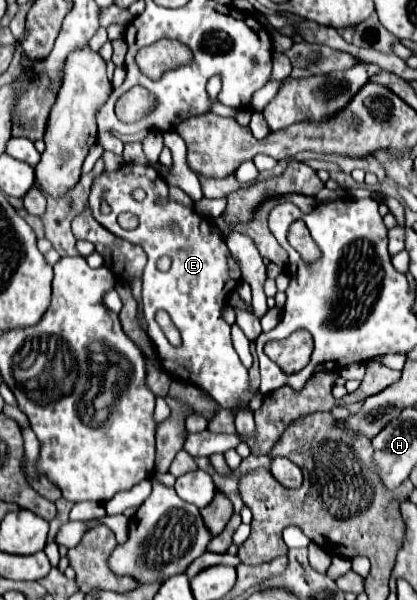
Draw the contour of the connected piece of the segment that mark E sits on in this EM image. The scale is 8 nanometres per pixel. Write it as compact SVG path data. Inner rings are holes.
M124 164L120 170L100 174L94 180L90 208L94 218L104 228L142 246L146 252L148 259L142 272L142 308L148 322L148 336L156 346L164 370L176 380L204 388L220 406L234 410L240 398L248 402L258 394L248 390L248 370L242 366L232 346L230 324L222 318L222 308L242 280L240 264L232 258L226 240L212 230L212 222L206 216L200 216L192 206L184 206L174 200L166 206L158 206L156 196L168 196L164 178L152 166ZM120 212L136 214L140 220L138 228L120 228L116 222ZM160 256L172 258L168 272L156 270L156 260ZM158 310L166 310L170 314L182 334L182 346L172 346L166 342L166 336L154 318Z

